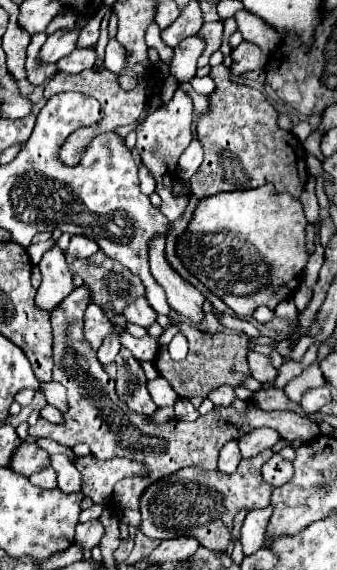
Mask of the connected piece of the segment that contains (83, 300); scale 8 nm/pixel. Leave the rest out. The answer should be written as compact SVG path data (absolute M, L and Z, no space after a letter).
M82 285L76 287L54 311L54 371L52 381L66 387L68 411L62 415L62 425L36 423L29 427L32 437L50 437L60 445L74 447L76 443L86 443L94 457L128 457L134 461L146 461L148 478L134 476L119 481L113 491L114 509L136 509L140 511L142 491L158 479L180 471L182 467L202 467L216 469L218 451L224 443L240 439L244 433L256 427L272 427L284 439L304 439L310 441L320 433L318 423L294 413L294 411L262 411L252 401L237 399L232 407L214 407L208 415L200 415L194 423L182 419L170 419L166 423L146 423L146 415L138 415L122 403L114 391L114 379L100 365L96 351L84 339L84 311L90 305L90 291Z

